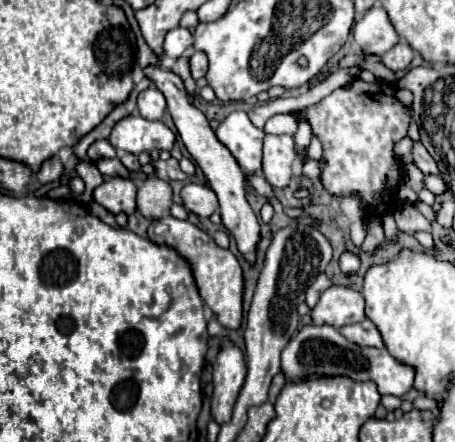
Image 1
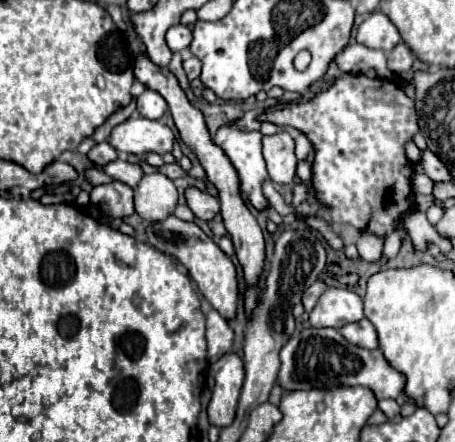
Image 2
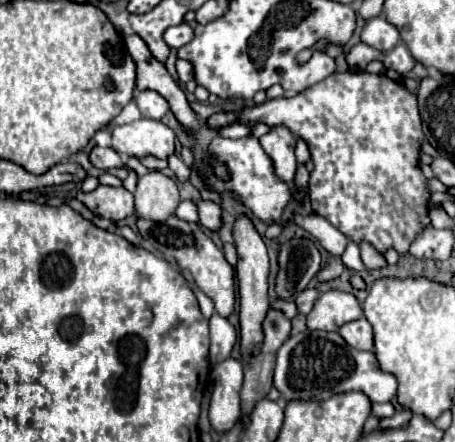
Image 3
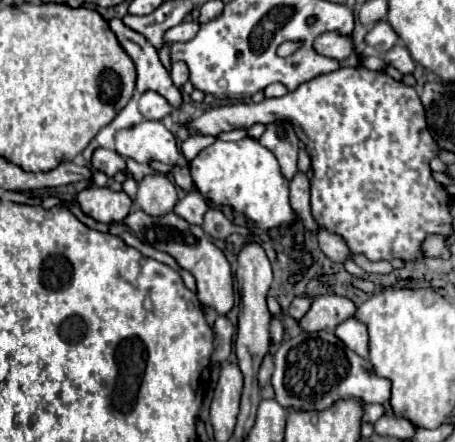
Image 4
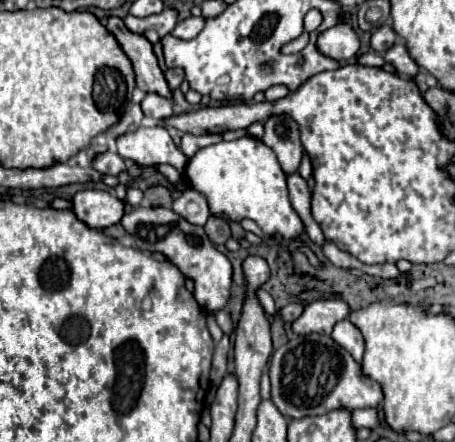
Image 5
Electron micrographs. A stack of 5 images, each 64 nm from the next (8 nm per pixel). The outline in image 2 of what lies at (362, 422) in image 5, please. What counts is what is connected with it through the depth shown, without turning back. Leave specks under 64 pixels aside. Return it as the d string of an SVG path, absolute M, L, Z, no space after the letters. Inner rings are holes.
M388 398L388 400L380 400L378 402L378 408L392 420L398 412L400 412L400 406L398 406L398 402L396 400L392 400L392 398Z

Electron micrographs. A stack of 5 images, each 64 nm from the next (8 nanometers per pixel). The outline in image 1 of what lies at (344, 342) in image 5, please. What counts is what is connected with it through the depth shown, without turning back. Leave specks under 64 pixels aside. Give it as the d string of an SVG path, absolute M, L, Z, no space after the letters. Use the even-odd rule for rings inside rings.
M364 320L364 322L358 322L358 324L350 324L350 326L342 326L340 328L340 334L346 338L346 340L352 340L354 344L358 346L374 346L374 348L382 348L384 342L382 342L382 336L378 332L378 328L372 324L372 320Z

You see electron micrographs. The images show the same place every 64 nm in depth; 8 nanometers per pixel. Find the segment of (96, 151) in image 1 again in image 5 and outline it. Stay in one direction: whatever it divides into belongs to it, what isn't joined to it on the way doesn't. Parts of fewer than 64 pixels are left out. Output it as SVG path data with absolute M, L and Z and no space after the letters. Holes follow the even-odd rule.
M102 152L94 158L92 162L94 170L98 170L100 174L112 174L112 176L118 176L120 172L126 170L126 162L124 158L120 158L116 152Z

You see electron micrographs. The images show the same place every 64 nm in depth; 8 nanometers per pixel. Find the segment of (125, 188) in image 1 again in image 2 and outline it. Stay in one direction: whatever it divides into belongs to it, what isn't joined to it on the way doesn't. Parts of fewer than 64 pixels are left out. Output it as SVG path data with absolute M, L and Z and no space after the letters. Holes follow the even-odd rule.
M118 180L92 188L90 200L112 218L126 218L134 214L134 192L128 184L122 184Z

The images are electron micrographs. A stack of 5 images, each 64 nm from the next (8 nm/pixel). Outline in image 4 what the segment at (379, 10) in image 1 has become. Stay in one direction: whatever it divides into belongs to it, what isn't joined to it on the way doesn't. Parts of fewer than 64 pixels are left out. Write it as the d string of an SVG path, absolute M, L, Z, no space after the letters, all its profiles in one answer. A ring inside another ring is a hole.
M378 20L366 34L366 44L378 52L386 52L388 48L392 48L398 42L398 34L394 32L394 28L386 22L386 20Z

